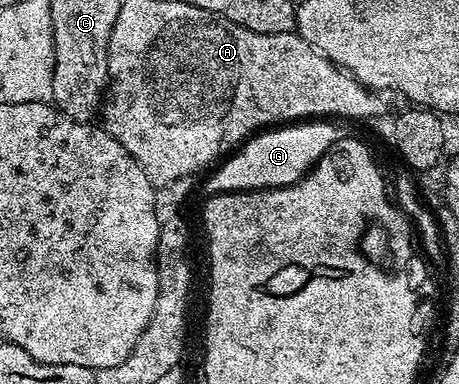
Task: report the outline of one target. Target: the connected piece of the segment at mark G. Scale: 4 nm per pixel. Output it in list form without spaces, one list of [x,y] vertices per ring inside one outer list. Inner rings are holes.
[[[316,118],[311,122],[276,126],[253,135],[211,173],[213,176],[208,180],[207,191],[212,194],[247,192],[262,188],[283,188],[285,184],[293,184],[295,180],[302,179],[341,139],[342,132],[332,124],[335,123]]]

